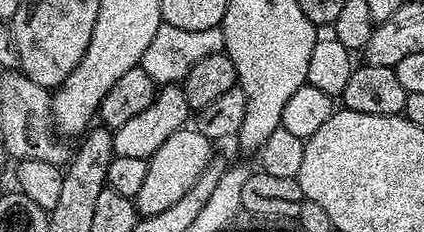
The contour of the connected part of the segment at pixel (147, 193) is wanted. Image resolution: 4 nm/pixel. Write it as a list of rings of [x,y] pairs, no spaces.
[[[184,129],[173,133],[157,153],[147,160],[149,170],[145,172],[145,181],[141,185],[135,198],[135,207],[139,210],[140,216],[152,215],[153,213],[165,213],[169,205],[177,205],[189,189],[207,172],[207,166],[211,164],[213,158],[212,140],[207,139],[194,129]]]

